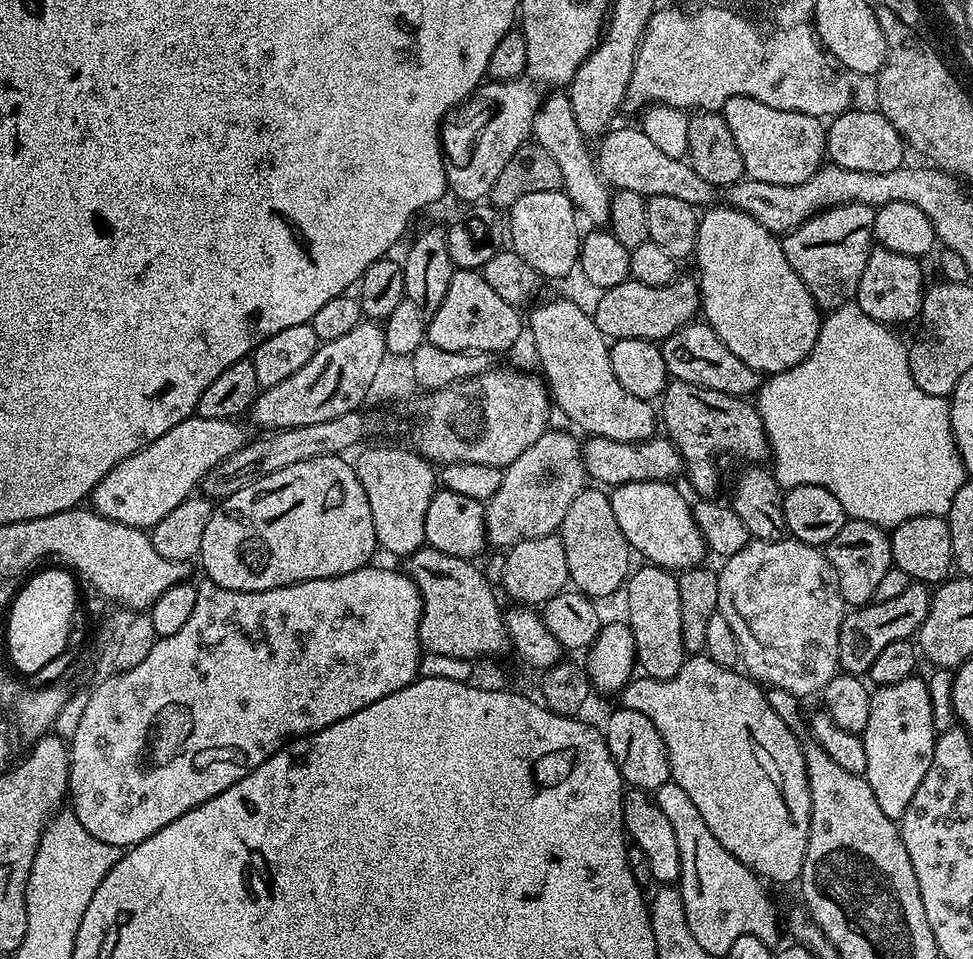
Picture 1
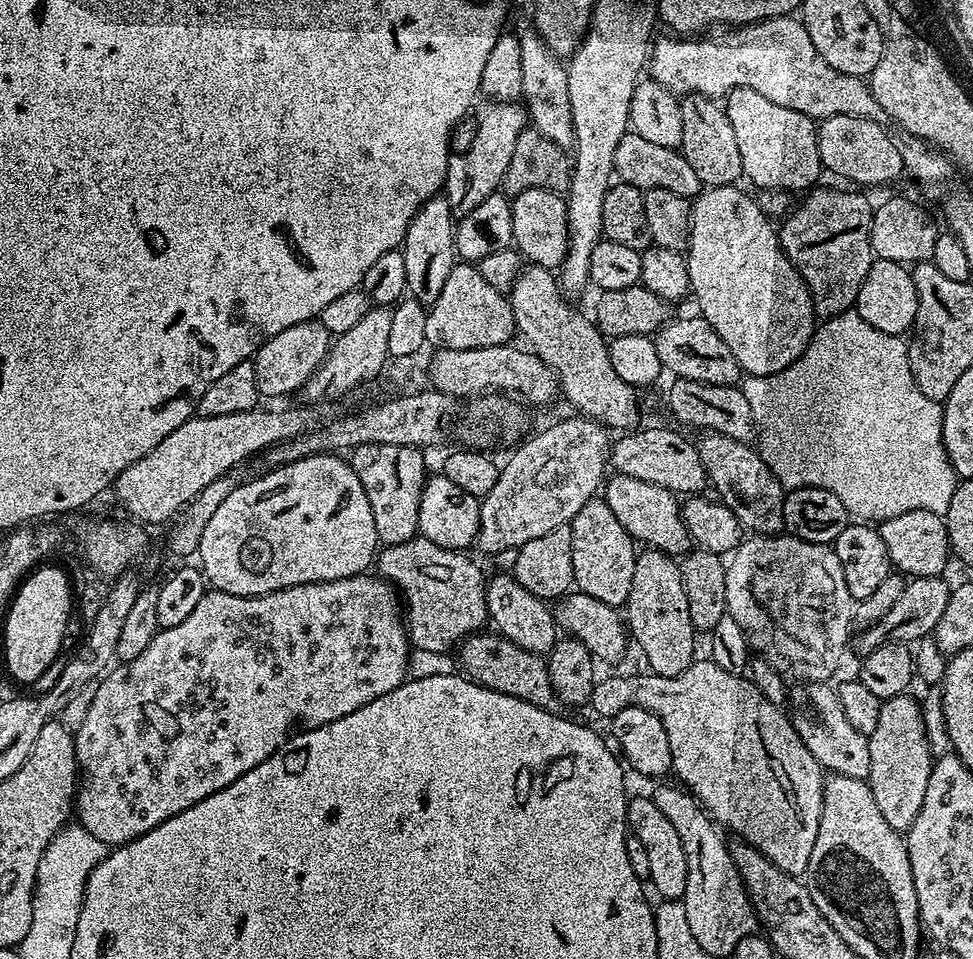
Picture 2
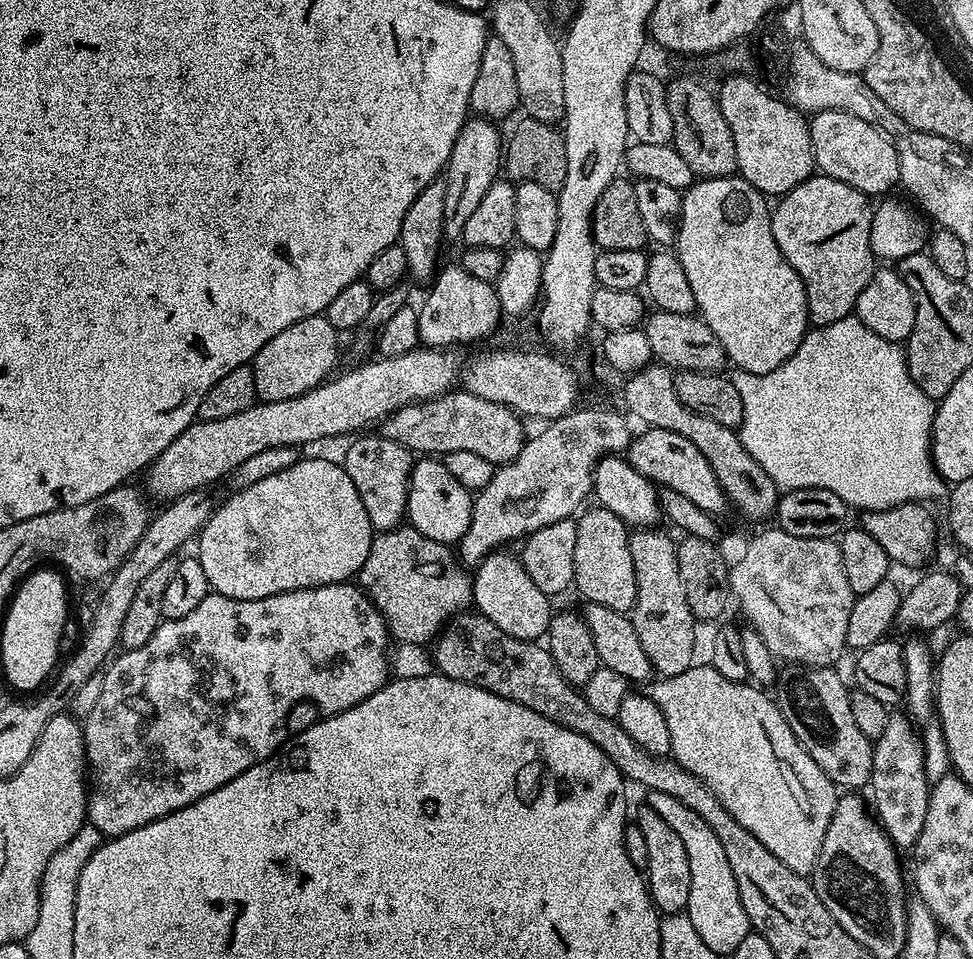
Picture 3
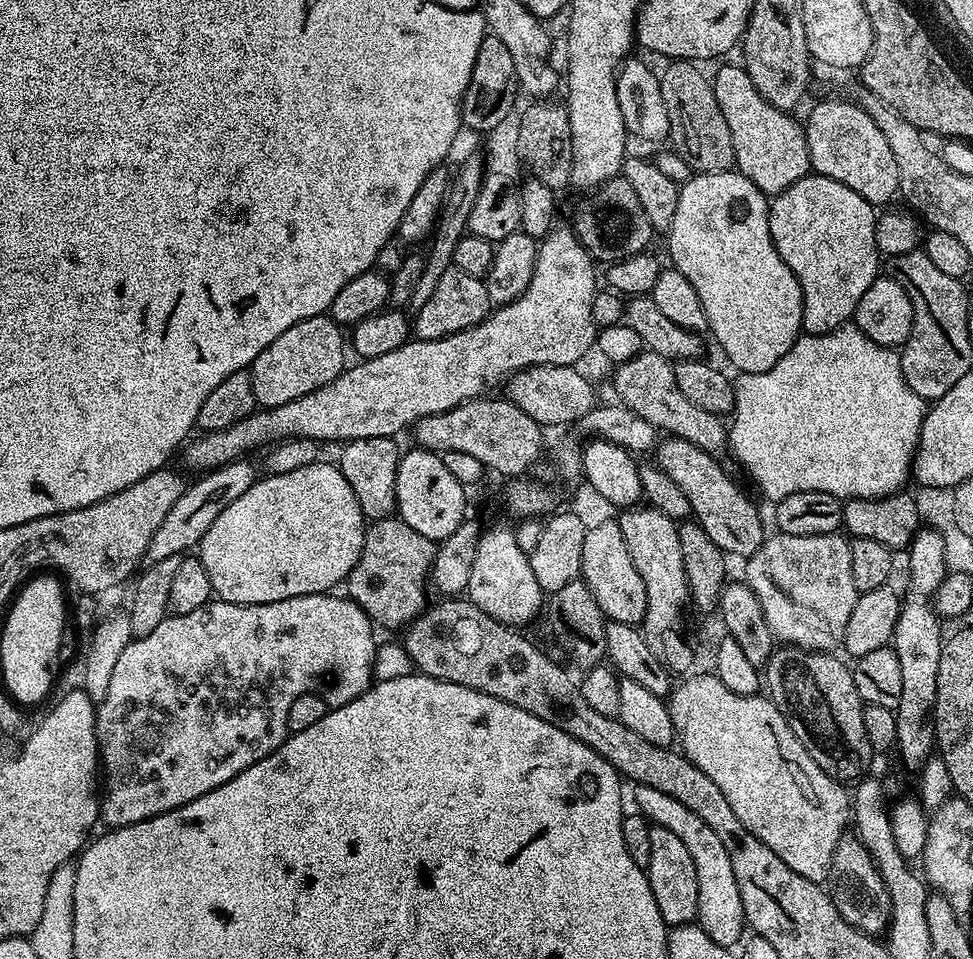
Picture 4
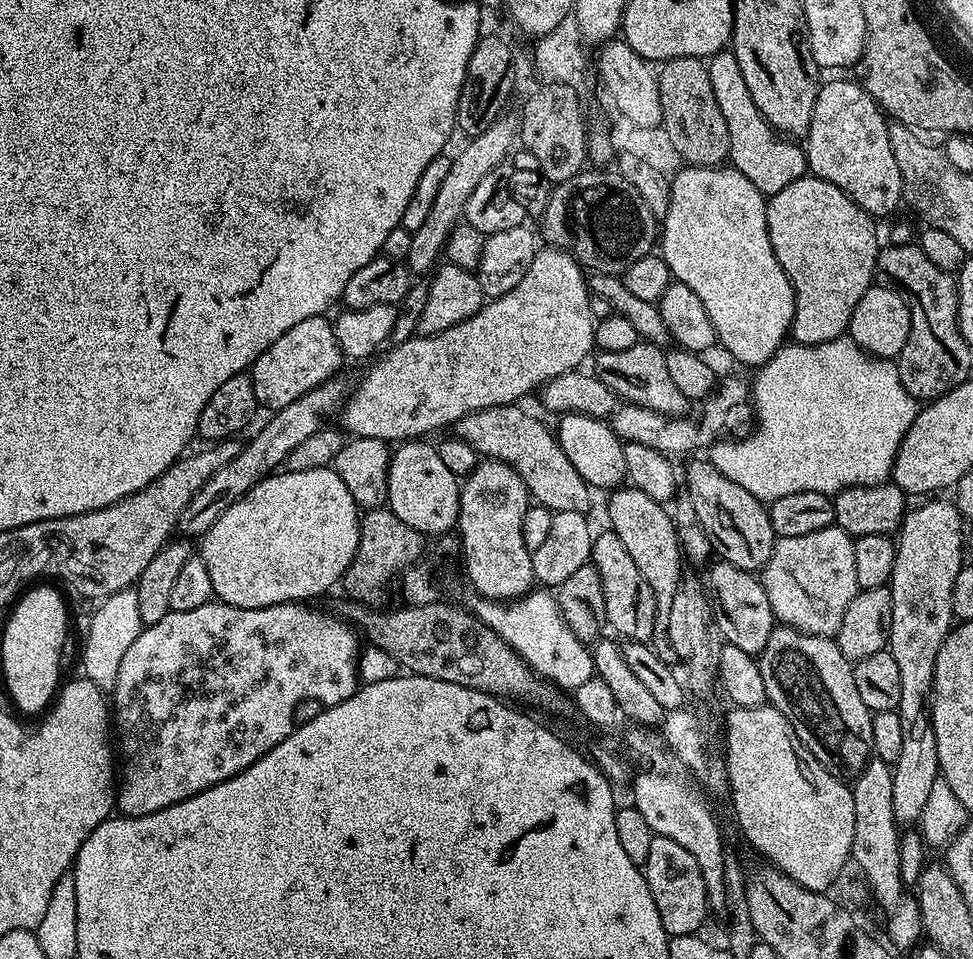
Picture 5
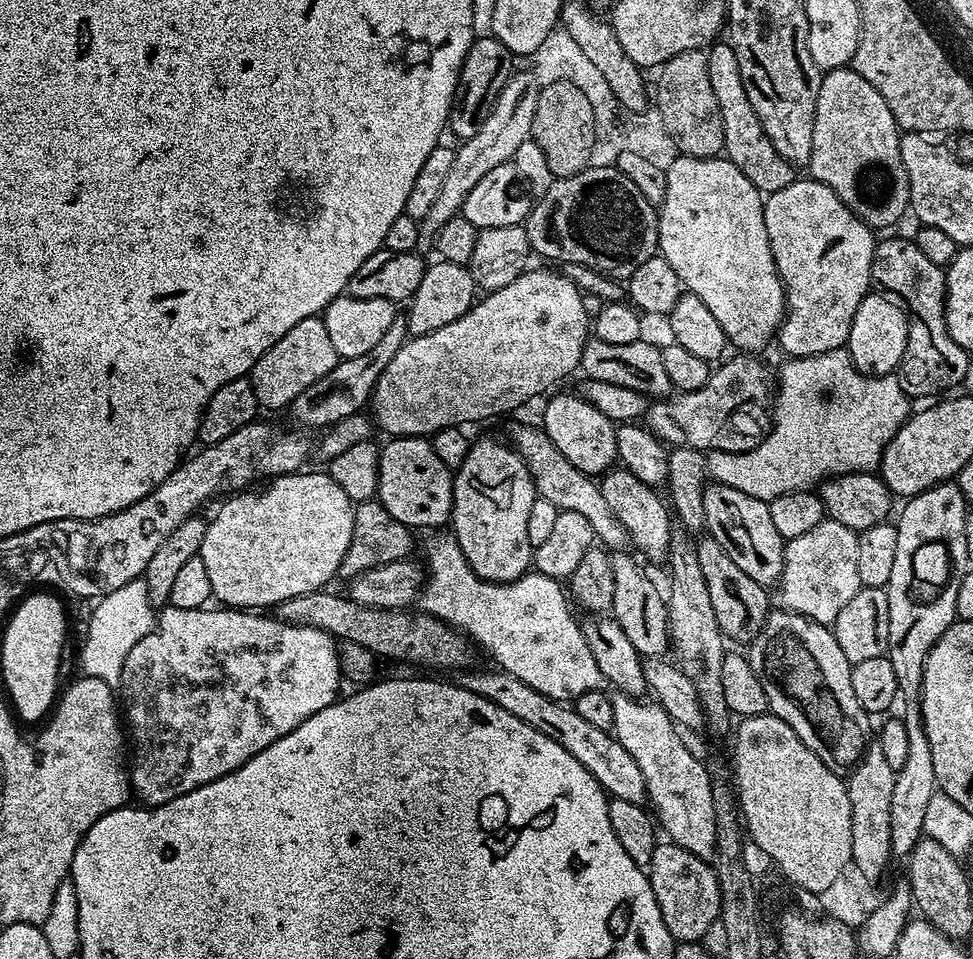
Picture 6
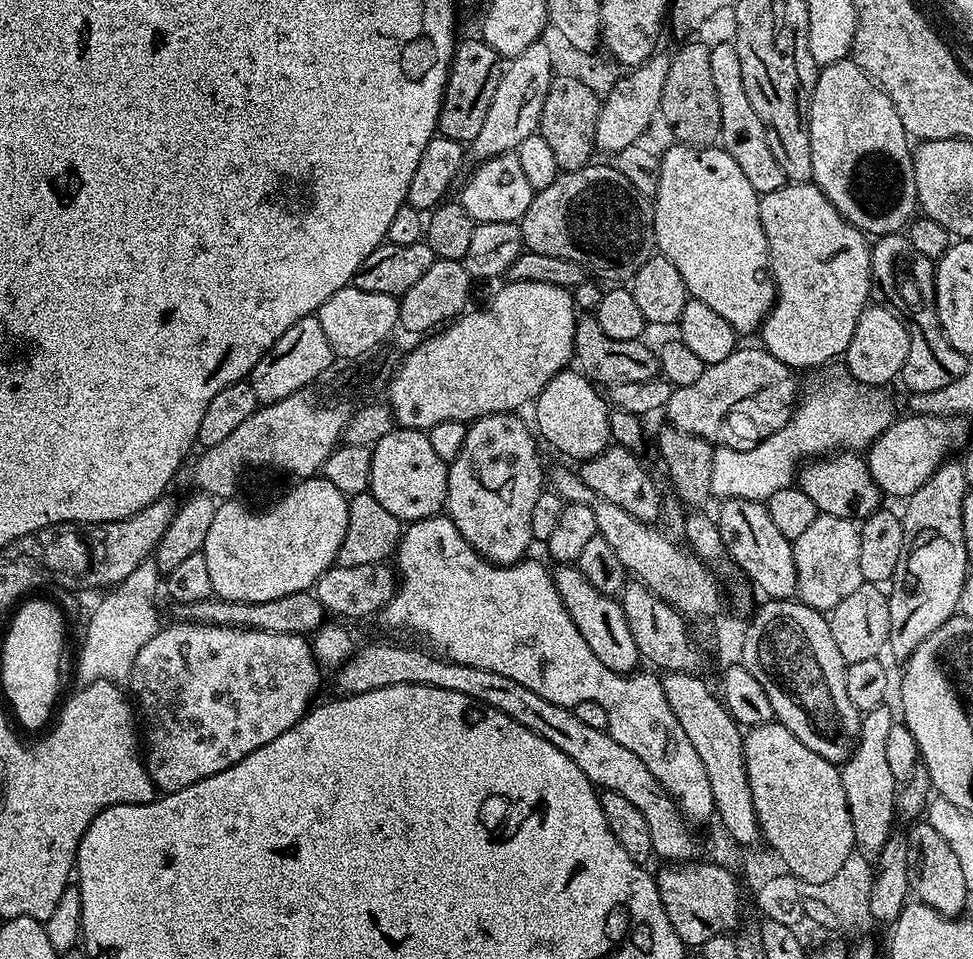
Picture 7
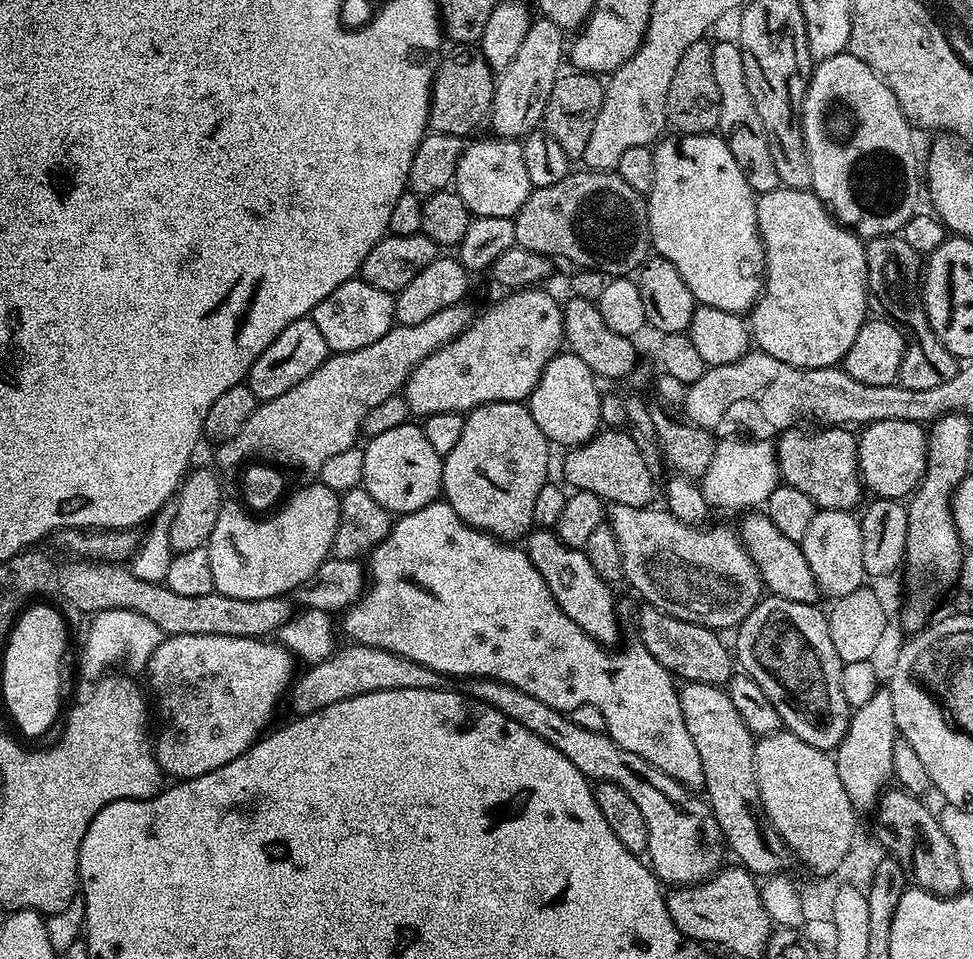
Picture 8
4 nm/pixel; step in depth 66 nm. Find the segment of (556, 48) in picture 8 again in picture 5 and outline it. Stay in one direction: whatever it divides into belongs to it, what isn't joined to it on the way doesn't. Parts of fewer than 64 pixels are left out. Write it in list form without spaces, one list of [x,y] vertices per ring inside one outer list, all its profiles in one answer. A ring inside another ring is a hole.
[[[501,118],[495,120],[482,134],[471,137],[467,141],[468,145],[460,153],[452,156],[450,171],[446,173],[446,179],[443,180],[438,195],[434,197],[434,206],[430,210],[430,215],[426,218],[426,222],[422,222],[422,226],[418,226],[412,232],[410,254],[406,261],[409,273],[424,274],[424,271],[427,273],[437,267],[446,238],[454,225],[463,217],[466,202],[470,198],[470,194],[474,194],[474,186],[478,186],[478,182],[482,182],[482,178],[486,178],[486,174],[497,171],[504,159],[506,161],[509,159],[510,153],[513,151],[512,143],[515,145],[517,140],[517,121]]]

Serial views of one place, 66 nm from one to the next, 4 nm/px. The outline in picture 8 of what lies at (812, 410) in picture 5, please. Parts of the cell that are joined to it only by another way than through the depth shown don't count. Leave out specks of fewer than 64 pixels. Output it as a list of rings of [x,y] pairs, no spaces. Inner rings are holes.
[[[724,438],[717,443],[716,453],[703,479],[699,481],[709,509],[744,508],[756,510],[767,505],[770,494],[778,486],[780,471],[776,465],[775,447],[767,440]]]

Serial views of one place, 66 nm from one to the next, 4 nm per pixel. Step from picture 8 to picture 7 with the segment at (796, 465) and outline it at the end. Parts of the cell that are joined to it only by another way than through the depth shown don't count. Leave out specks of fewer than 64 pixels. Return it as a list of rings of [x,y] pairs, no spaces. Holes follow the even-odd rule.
[[[832,454],[827,458],[813,459],[799,469],[798,487],[814,501],[817,513],[826,516],[862,522],[882,508],[880,487],[870,474],[867,459],[860,454]]]

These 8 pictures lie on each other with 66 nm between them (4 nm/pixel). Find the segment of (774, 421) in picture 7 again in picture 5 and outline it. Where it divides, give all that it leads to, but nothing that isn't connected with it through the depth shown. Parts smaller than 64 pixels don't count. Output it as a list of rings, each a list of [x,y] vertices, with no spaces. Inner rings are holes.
[[[728,376],[725,380],[723,377],[699,408],[700,420],[688,420],[684,416],[663,416],[649,408],[626,402],[612,413],[610,423],[621,441],[642,442],[642,446],[651,446],[669,458],[677,458],[691,448],[703,449],[725,438],[743,438],[753,431],[754,408],[750,403],[750,384],[740,376]]]

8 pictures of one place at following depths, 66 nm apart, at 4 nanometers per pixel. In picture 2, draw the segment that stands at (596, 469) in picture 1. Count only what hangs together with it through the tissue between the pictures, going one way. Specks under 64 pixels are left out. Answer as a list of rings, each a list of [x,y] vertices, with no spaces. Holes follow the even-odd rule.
[[[644,428],[641,432],[637,430],[628,430],[623,433],[624,436],[620,441],[611,445],[608,453],[607,463],[610,465],[611,471],[617,476],[625,476],[626,478],[638,478],[638,482],[650,482],[654,486],[662,486],[666,490],[670,490],[674,494],[700,494],[705,491],[706,477],[704,475],[704,467],[702,466],[702,458],[698,458],[698,450],[695,443],[691,439],[687,440],[683,436],[683,431],[672,428]]]

